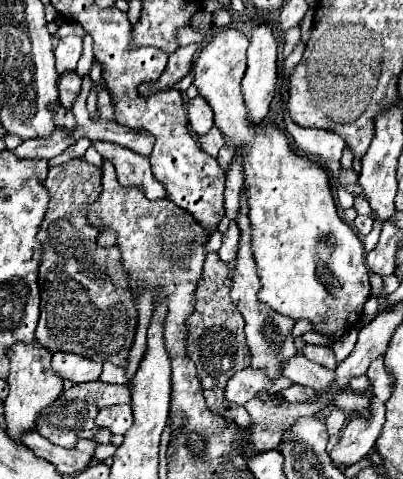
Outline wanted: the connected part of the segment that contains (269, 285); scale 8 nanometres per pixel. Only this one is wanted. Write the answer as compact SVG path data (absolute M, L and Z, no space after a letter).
M233 27L219 29L193 61L193 85L199 89L199 95L205 97L207 103L211 105L215 113L215 125L223 131L227 141L231 139L237 147L247 145L243 167L245 167L245 185L249 189L253 253L261 279L259 301L263 301L273 311L293 321L309 319L315 333L323 335L329 343L335 343L351 329L351 325L359 321L359 317L363 315L363 305L367 303L371 293L369 285L371 269L365 263L365 247L355 235L355 231L339 219L331 197L327 171L317 163L309 161L307 157L295 155L295 151L289 147L287 137L275 125L267 125L267 129L261 129L259 125L247 123L247 109L241 95L241 79L247 67L245 65L247 47L249 41L241 31Z

